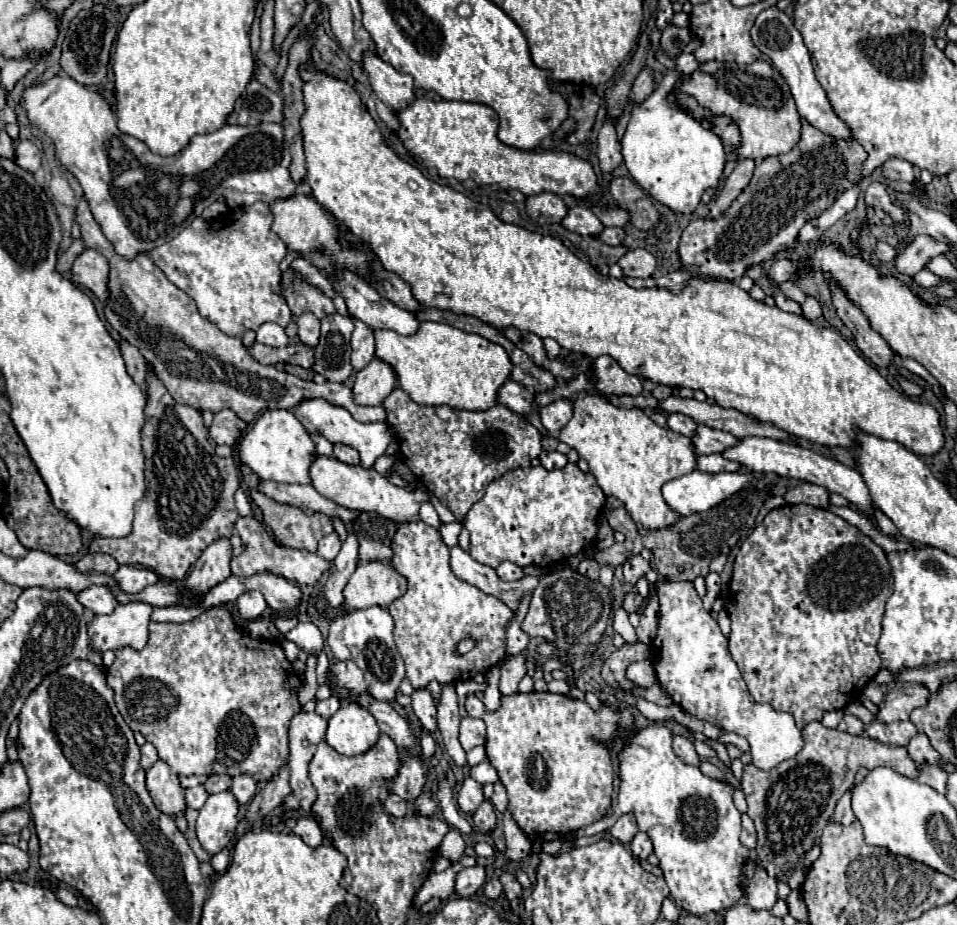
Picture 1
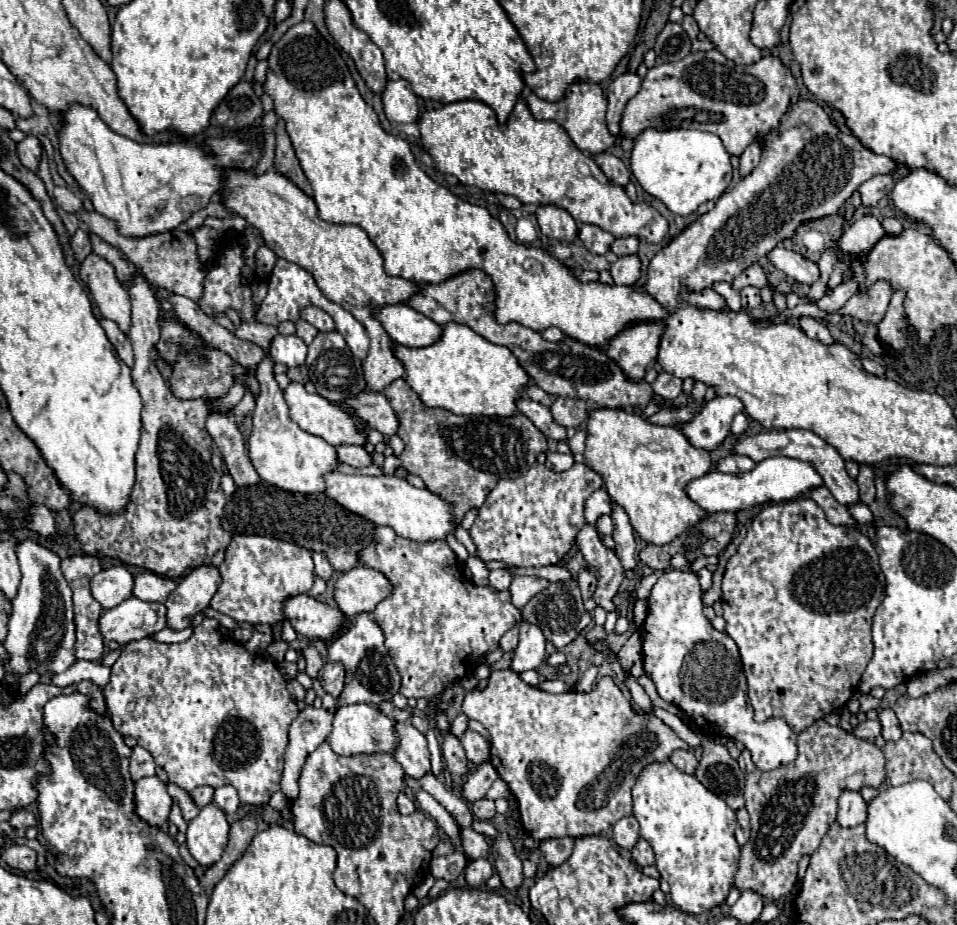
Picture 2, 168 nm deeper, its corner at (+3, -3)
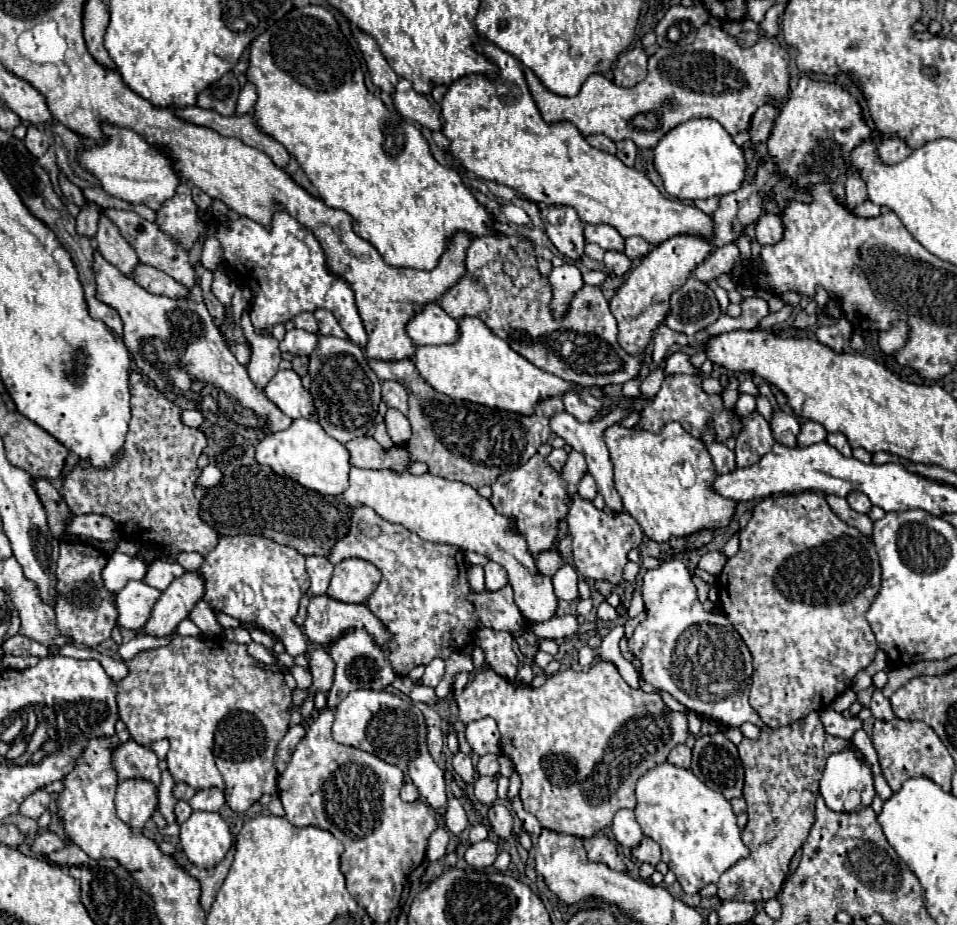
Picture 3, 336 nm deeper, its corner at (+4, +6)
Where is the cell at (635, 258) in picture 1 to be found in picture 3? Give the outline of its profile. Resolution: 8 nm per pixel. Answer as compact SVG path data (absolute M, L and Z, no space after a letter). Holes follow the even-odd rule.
M605 251L605 259L603 259L605 267L611 269L617 277L623 277L629 267L631 267L631 259L627 259L625 253L619 253L619 251Z

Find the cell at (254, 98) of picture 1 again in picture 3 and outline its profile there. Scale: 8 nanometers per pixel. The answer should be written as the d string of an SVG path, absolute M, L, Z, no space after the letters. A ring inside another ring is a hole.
M225 73L219 81L215 81L197 95L197 105L203 109L213 109L219 115L233 115L239 91L241 89L235 75Z

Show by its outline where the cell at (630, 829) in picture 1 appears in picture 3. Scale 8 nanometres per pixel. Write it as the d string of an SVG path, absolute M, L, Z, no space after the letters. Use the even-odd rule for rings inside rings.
M631 809L617 811L617 815L613 819L613 825L611 825L611 833L613 833L613 839L621 847L627 847L627 849L637 847L645 837L637 819L635 819L635 813Z

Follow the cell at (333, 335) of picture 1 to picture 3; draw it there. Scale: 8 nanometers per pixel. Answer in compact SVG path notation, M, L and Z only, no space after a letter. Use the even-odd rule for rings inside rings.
M319 335L319 345L309 357L309 377L315 417L333 439L347 443L355 437L367 435L375 427L377 407L381 401L381 381L369 367L359 345L339 337Z

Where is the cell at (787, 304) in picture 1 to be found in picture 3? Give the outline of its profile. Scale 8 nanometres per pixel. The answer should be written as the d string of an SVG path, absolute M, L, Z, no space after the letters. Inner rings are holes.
M841 317L837 323L833 323L829 327L819 327L817 329L817 339L823 345L831 347L835 353L843 353L845 347L847 347L847 339L849 339L851 331L853 331L851 323L845 317Z

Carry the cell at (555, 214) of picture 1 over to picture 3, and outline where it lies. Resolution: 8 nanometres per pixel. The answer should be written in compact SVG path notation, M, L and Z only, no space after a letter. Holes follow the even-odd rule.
M545 207L541 209L541 217L549 239L565 257L577 261L585 255L583 223L571 207Z

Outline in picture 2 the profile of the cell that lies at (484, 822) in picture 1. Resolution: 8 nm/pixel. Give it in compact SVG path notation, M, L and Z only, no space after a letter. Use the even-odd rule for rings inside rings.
M488 798L476 800L476 802L472 804L472 814L474 814L474 818L478 818L478 820L492 820L494 814L496 814L494 802L488 800Z

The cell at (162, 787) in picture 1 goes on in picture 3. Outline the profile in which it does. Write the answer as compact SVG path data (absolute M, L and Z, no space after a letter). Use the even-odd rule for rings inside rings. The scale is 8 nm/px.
M127 779L117 785L115 809L123 823L141 829L157 809L155 785L145 779Z

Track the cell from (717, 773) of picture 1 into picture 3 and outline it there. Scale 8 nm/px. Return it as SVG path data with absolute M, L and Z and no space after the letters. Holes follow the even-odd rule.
M723 733L695 739L691 771L725 799L743 795L743 765L737 747Z

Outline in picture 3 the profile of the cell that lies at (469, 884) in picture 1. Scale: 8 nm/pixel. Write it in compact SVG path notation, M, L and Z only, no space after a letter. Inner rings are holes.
M489 839L473 843L465 853L465 861L473 867L489 867L495 863L495 859L497 859L497 845Z

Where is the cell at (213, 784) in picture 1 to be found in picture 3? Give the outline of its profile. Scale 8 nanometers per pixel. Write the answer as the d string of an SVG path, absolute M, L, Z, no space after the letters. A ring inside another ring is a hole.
M175 783L175 787L173 787L173 795L175 795L175 799L189 801L189 799L191 799L195 793L197 793L197 791L195 791L193 787L185 785L185 783Z

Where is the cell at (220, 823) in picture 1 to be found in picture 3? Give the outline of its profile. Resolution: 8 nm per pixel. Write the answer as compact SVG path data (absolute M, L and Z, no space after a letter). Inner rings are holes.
M195 811L181 823L181 847L195 867L215 867L233 845L233 835L219 813Z

